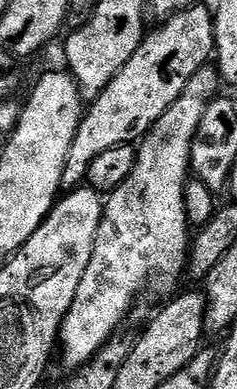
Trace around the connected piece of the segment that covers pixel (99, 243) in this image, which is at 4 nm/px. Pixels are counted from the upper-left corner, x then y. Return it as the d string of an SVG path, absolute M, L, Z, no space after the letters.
M210 64L201 66L196 76L188 80L176 104L172 104L141 139L136 150L138 163L128 180L105 199L92 260L88 260L88 268L84 268L80 288L76 288L76 300L72 300L72 308L62 321L60 358L62 354L67 371L73 372L88 364L107 340L119 333L121 326L118 325L129 316L134 301L145 292L146 285L150 285L152 293L165 296L179 289L178 281L183 281L186 272L186 251L192 237L184 208L186 183L192 174L190 153L201 117L219 93L218 86L217 69Z

